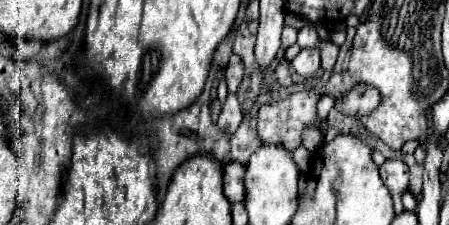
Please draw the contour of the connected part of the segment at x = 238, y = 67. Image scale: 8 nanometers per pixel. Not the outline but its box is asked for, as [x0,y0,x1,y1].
[226,53,244,93]

